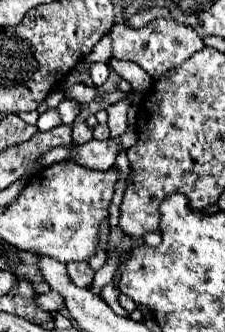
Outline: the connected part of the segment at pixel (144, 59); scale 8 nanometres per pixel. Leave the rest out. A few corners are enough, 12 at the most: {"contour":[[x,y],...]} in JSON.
{"contour":[[155,18],[109,30],[113,58],[161,78],[203,48],[191,26]]}

